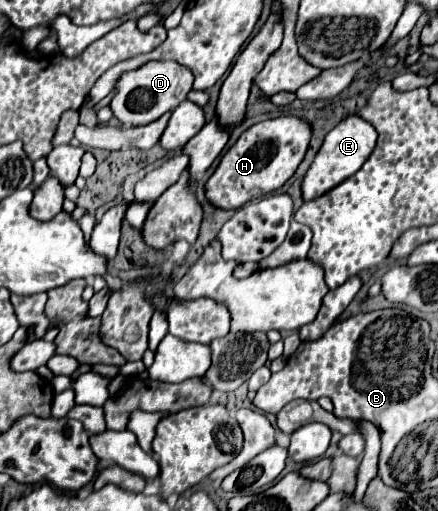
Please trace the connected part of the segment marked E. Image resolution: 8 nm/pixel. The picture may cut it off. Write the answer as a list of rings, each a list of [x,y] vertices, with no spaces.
[[[349,116],[345,120],[341,120],[327,136],[325,142],[321,146],[321,150],[317,152],[313,164],[309,166],[303,182],[301,182],[301,192],[303,192],[303,202],[315,200],[323,194],[327,194],[329,190],[333,190],[337,184],[341,184],[345,178],[353,176],[363,162],[369,158],[369,154],[375,148],[375,140],[377,140],[377,132],[375,128],[365,122],[363,118],[357,116]]]

